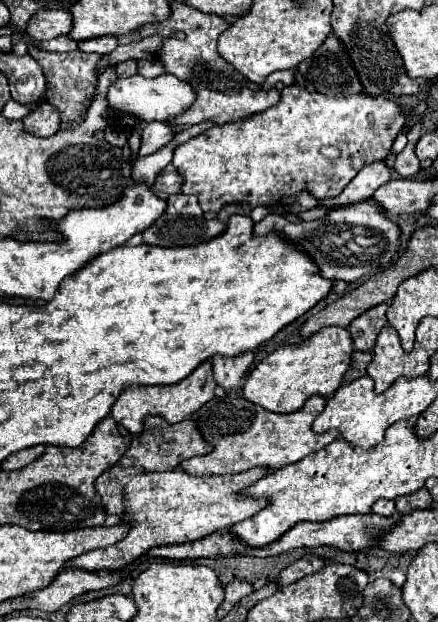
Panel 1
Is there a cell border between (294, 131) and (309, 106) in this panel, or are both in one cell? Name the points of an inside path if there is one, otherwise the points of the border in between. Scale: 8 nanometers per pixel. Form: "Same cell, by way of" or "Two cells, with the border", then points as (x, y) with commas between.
Same cell, by way of (296, 118)

